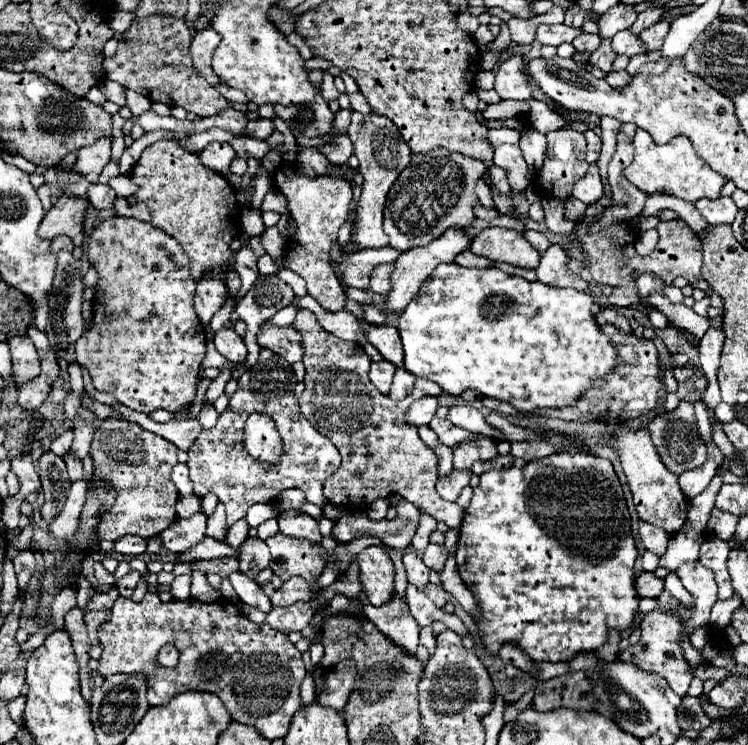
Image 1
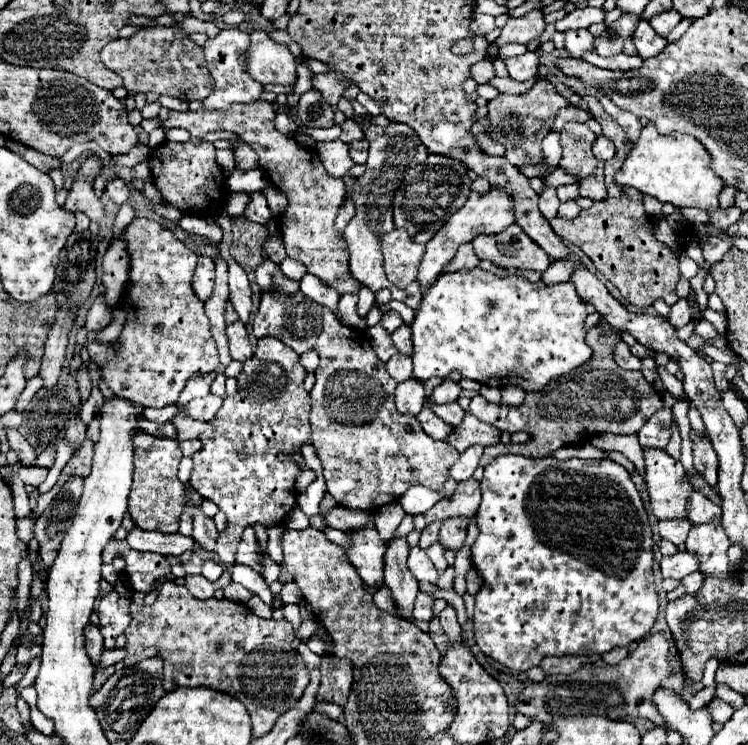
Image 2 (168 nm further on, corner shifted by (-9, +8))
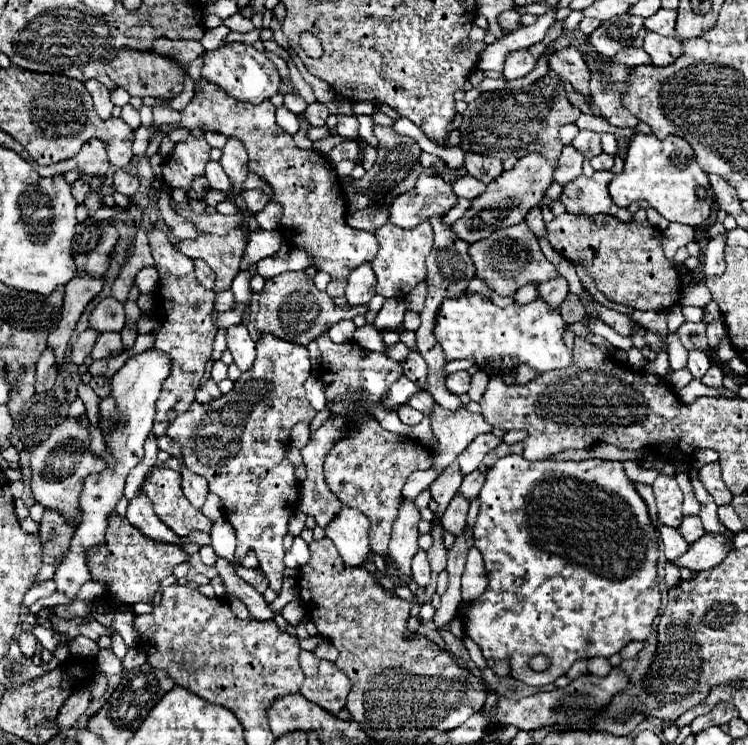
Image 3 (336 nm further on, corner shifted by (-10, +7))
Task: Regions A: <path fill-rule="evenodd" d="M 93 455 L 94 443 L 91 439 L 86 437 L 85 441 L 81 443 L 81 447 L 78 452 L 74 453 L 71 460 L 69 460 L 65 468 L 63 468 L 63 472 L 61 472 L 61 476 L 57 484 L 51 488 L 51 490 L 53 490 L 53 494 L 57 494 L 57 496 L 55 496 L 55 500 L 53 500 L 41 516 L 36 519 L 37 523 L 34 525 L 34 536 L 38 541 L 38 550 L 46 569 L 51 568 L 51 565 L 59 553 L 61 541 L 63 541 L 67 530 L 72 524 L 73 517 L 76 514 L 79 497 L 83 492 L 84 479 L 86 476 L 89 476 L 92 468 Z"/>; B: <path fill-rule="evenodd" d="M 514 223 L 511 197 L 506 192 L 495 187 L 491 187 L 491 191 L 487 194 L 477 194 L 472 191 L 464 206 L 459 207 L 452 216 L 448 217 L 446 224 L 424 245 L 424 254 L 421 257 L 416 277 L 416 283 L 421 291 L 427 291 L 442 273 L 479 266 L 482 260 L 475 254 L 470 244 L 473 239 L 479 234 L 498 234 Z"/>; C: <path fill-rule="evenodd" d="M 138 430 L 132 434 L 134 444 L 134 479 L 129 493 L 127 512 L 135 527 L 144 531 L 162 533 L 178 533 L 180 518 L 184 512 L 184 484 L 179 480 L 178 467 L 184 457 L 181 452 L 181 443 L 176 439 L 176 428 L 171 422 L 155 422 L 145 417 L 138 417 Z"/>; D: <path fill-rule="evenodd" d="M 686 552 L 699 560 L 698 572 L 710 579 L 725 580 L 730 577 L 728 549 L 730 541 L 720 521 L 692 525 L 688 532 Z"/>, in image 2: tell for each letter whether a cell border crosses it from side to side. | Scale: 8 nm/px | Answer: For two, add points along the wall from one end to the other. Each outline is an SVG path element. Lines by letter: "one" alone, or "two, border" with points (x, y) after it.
A: two, border (84, 478), (73, 473), (64, 482), (57, 494)
B: two, border (469, 243), (463, 243), (456, 250), (453, 257), (442, 269), (443, 272)
C: two, border (138, 429), (140, 428), (154, 435), (175, 439)
D: one

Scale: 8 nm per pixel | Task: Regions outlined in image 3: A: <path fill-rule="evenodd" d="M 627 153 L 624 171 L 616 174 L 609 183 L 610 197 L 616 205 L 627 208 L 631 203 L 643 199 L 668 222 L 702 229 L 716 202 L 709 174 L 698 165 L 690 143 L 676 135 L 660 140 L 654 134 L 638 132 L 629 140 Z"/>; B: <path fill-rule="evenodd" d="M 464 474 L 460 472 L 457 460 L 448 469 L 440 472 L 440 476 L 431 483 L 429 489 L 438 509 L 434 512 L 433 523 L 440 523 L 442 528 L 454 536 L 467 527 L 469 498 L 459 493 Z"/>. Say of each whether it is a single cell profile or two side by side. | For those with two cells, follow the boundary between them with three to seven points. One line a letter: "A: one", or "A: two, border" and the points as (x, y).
A: one
B: two, border (458, 492), (449, 500), (440, 517), (440, 522)

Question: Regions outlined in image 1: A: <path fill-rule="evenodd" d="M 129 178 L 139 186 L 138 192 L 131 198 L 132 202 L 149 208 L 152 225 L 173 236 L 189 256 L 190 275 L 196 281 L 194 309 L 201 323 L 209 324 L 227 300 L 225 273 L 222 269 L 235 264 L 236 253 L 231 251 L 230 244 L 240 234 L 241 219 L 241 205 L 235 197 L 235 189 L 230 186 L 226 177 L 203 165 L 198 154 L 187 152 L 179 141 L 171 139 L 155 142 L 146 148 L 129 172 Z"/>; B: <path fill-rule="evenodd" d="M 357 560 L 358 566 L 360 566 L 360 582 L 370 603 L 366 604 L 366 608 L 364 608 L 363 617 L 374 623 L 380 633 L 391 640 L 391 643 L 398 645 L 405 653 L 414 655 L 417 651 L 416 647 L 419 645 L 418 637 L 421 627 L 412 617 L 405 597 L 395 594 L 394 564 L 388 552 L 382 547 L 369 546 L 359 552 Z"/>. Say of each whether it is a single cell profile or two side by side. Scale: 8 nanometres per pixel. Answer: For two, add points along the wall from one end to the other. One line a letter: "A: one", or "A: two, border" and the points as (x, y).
A: two, border (195, 280), (209, 273), (223, 280)
B: two, border (395, 594), (379, 605), (370, 605)

